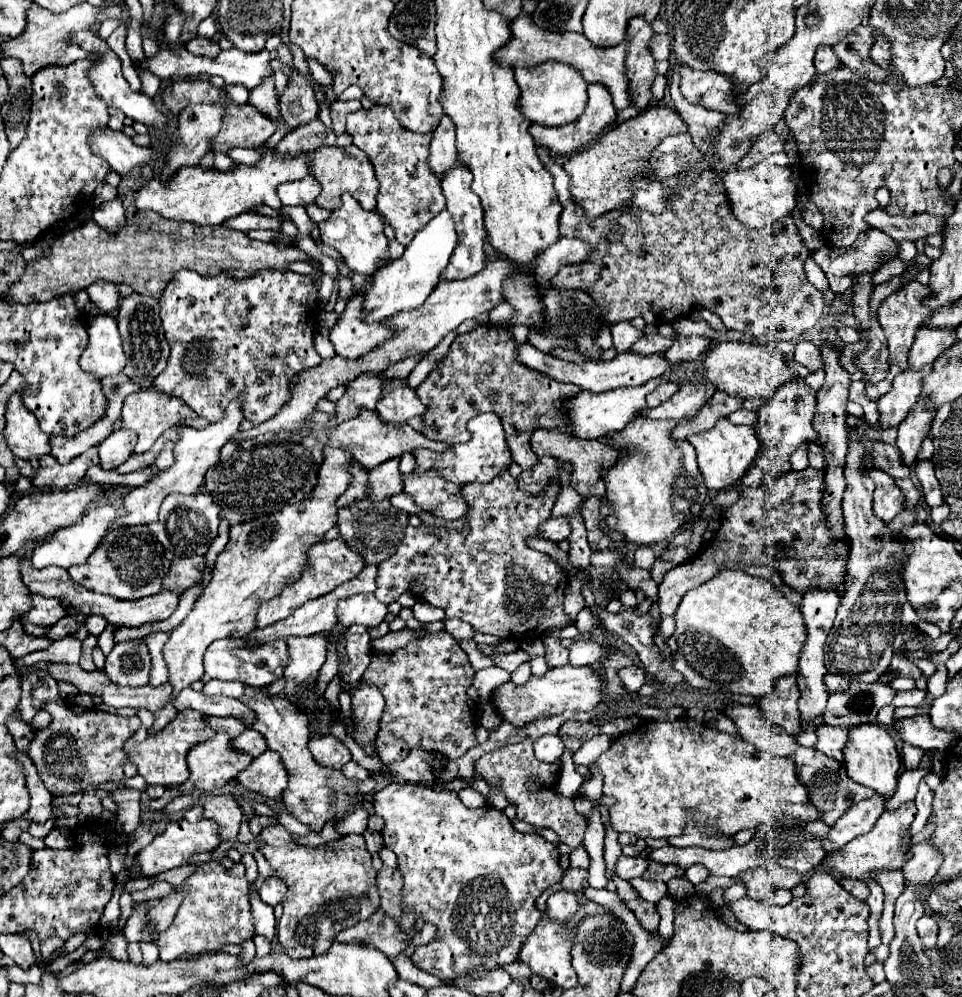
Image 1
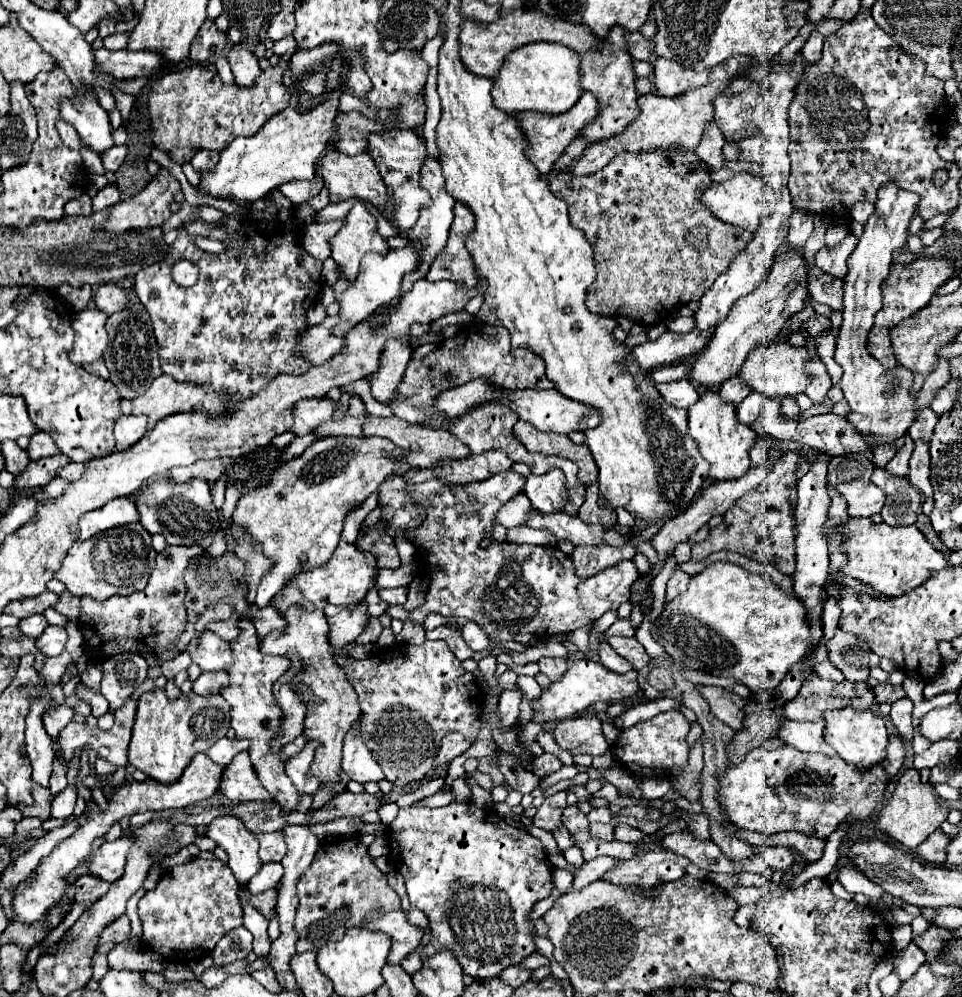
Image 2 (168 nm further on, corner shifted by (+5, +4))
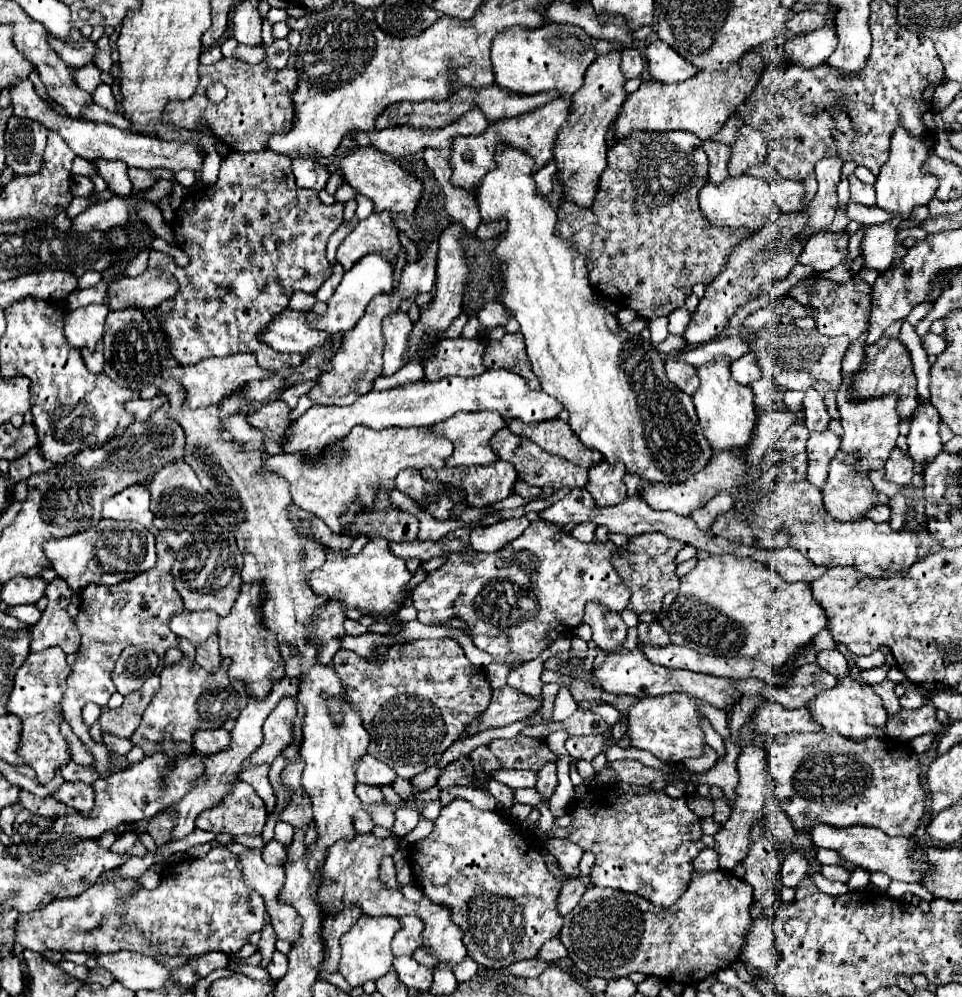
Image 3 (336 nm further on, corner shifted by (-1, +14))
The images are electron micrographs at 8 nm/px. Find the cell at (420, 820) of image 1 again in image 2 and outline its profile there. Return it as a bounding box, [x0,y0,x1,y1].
[388,802,554,978]

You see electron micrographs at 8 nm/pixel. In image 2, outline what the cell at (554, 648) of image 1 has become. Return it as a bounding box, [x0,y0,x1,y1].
[540,658,568,680]

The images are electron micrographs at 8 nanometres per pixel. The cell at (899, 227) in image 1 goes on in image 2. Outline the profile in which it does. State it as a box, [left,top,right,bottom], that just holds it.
[850,202,874,224]

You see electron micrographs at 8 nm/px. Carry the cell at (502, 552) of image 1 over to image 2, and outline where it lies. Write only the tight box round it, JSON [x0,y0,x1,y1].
[406,470,640,644]

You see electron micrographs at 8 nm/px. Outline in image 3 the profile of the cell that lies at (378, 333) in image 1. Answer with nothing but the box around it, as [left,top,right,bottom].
[262,308,330,356]

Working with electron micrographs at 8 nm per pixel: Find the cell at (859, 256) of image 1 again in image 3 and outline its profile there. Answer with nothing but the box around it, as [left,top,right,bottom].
[798,232,850,272]

